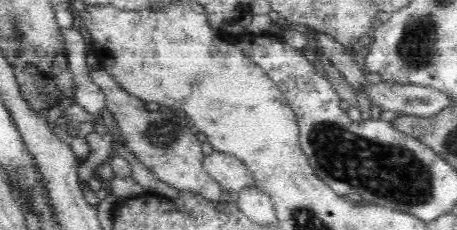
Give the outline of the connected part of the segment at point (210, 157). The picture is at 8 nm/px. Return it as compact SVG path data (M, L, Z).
M206 148L203 165L205 172L227 194L237 194L254 185L248 167L235 155Z

